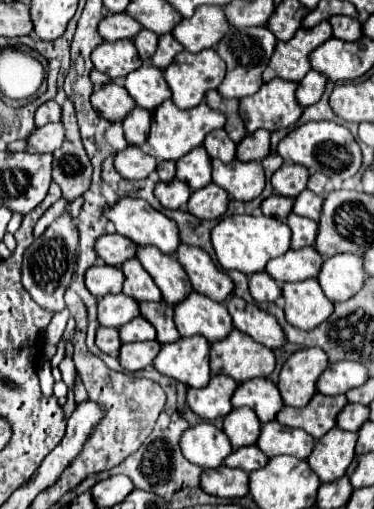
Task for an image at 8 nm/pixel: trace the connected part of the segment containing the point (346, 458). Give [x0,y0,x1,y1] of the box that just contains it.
[307,427,357,483]

